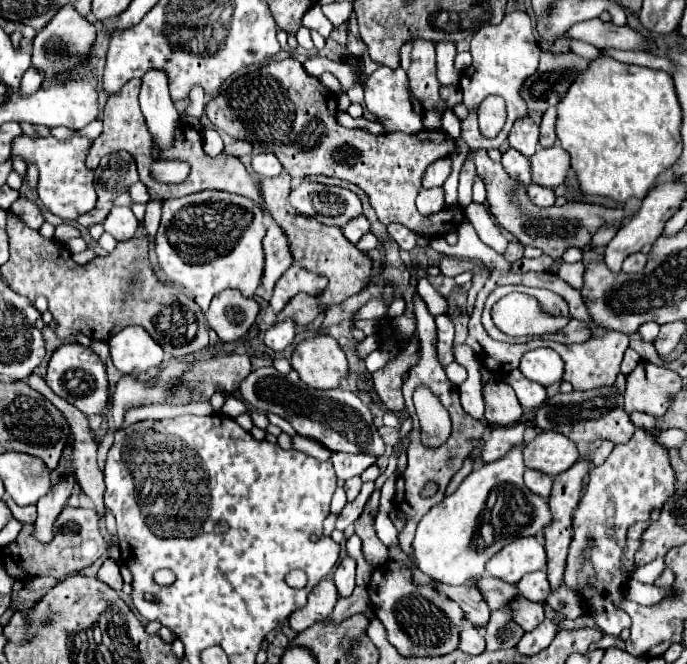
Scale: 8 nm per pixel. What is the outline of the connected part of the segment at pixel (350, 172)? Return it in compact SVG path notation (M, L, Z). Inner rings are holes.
M294 57L270 61L260 69L234 79L226 91L206 105L208 119L238 141L248 141L254 153L272 153L294 177L312 175L338 177L366 191L378 219L384 225L402 223L430 239L444 237L446 231L462 223L458 207L446 207L436 215L422 217L414 205L422 171L440 157L454 153L454 139L444 131L420 131L416 135L384 133L372 135L364 129L344 129L336 121L336 93L326 89L316 77L306 75Z

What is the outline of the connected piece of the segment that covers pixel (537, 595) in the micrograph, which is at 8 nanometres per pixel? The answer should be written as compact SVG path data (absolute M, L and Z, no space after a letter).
M534 571L526 577L522 577L518 583L518 589L526 599L540 603L550 593L550 583L546 579L546 571Z

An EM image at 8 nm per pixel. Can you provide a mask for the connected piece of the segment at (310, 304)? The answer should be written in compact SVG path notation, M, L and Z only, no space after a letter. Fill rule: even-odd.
M274 177L274 179L262 179L260 183L260 191L262 197L266 201L266 209L270 211L272 219L286 231L286 235L290 237L290 251L294 255L294 261L318 275L324 275L328 279L328 287L326 291L318 297L318 299L310 299L310 295L296 295L286 307L284 311L278 315L278 321L292 317L298 325L308 325L310 321L316 319L318 313L322 313L326 307L338 305L344 299L356 295L366 283L370 283L370 275L372 275L372 263L370 257L366 253L362 253L358 247L354 247L338 227L328 227L318 223L316 219L310 219L302 213L298 213L290 201L290 177Z

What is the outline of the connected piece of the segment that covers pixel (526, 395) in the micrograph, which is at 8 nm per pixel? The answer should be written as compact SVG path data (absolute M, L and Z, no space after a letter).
M518 369L508 373L506 383L516 391L516 397L524 409L536 409L546 401L546 387L526 379Z

